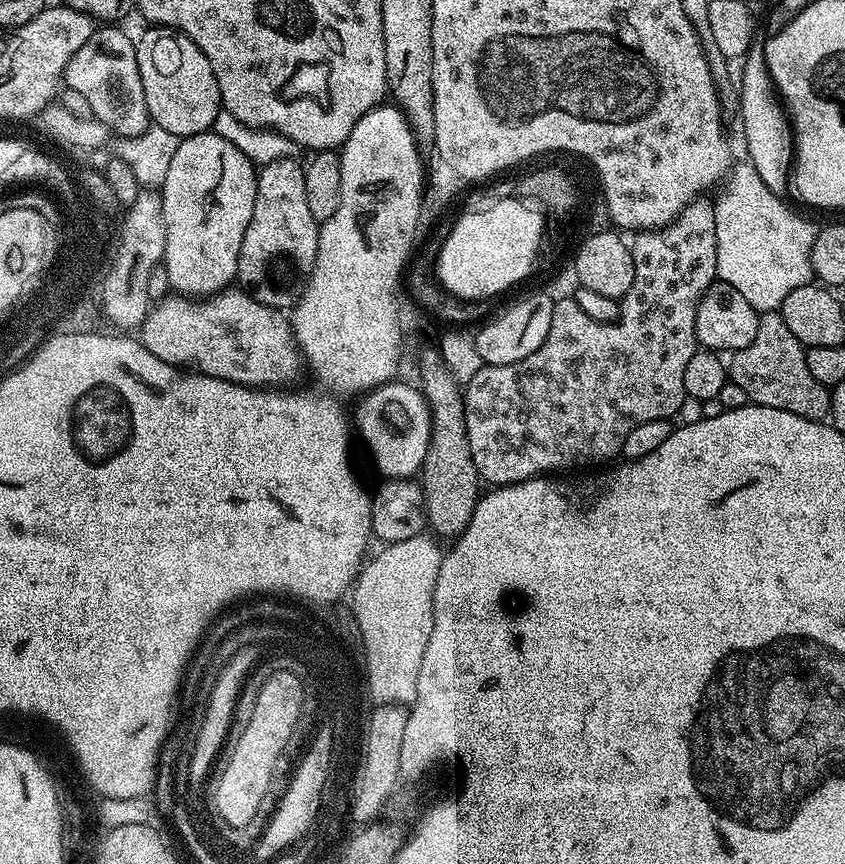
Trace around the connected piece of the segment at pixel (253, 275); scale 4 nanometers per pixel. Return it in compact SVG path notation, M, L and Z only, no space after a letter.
M294 158L275 160L259 169L254 214L250 214L250 226L246 226L246 234L242 238L242 250L238 254L236 271L239 287L253 300L281 310L295 309L297 302L304 296L308 280L316 265L320 241L320 224L314 218L314 214L310 214L310 205L306 202L304 164L295 160Z

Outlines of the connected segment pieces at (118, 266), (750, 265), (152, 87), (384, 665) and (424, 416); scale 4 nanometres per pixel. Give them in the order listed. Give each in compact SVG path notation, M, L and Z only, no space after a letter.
M142 190L134 202L127 205L124 221L120 224L120 245L116 248L116 256L112 260L115 271L112 272L107 282L107 291L102 294L101 306L105 321L116 330L136 330L148 318L150 311L150 301L147 296L147 286L151 275L158 272L164 259L166 250L166 222L164 221L164 211L162 210L162 198L160 192L156 190Z
M743 162L744 164L737 163L730 172L729 178L725 183L726 190L723 192L722 196L719 200L715 201L715 240L716 240L716 271L717 277L721 283L725 283L731 285L733 288L738 290L740 294L754 308L760 312L773 312L777 311L782 302L785 300L786 296L790 294L791 290L796 290L802 285L809 284L813 281L813 274L812 274L812 250L814 244L814 238L817 237L819 232L819 227L817 225L813 225L808 219L802 217L799 211L793 210L789 207L788 204L783 203L780 198L776 194L773 193L772 190L764 181L762 181L761 175L758 174L757 168L754 167L750 162Z
M148 26L148 29L141 34L140 40L138 36L135 46L138 74L142 74L142 94L146 96L149 121L155 127L181 138L209 131L215 125L216 116L221 112L222 105L218 78L214 78L214 70L206 54L202 54L202 50L198 50L198 46L194 46L194 42L186 38L184 32L177 32L175 28L163 26Z
M421 534L414 540L388 549L364 573L360 582L356 609L368 644L366 691L373 701L382 698L382 704L392 704L392 698L396 696L396 705L408 706L418 694L418 670L422 670L422 654L426 654L426 642L430 642L430 630L434 626L434 586L438 582L442 559L442 548L435 542L431 535Z
M389 382L381 384L378 388L373 388L363 397L365 399L356 408L356 424L354 420L354 428L360 431L360 436L364 439L364 444L368 447L368 452L372 455L372 460L376 463L376 468L381 472L381 477L391 478L394 480L407 480L415 477L419 473L420 469L424 467L424 459L428 454L428 447L430 446L430 440L432 438L432 411L428 408L427 401L424 400L424 394L420 391L419 387L413 386L412 388L408 384L396 384L397 382Z

